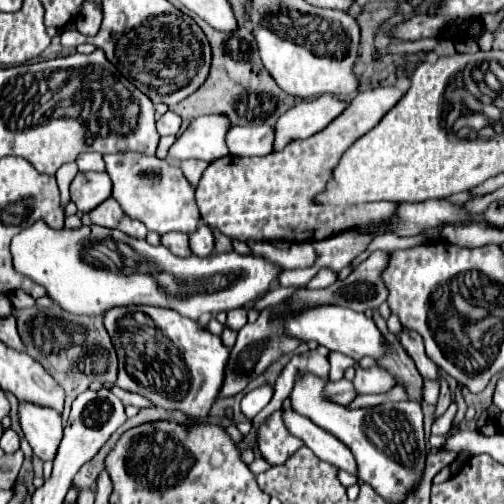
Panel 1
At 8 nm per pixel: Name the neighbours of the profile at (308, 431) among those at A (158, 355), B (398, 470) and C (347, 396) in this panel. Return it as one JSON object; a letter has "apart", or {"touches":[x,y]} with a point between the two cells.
{"A":"apart","B":{"touches":[329,433]},"C":"apart"}

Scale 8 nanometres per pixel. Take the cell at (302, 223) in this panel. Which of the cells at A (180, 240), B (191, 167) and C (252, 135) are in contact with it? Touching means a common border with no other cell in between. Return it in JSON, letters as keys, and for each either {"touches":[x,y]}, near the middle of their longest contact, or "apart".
{"A":"apart","B":{"touches":[202,175]},"C":{"touches":[251,155]}}

